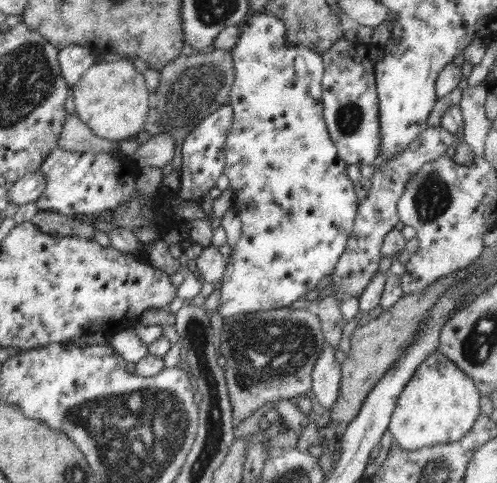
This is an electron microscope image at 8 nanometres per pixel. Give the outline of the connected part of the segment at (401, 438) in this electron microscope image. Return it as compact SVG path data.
M436 350L424 359L403 388L388 430L394 442L406 450L458 442L464 434L471 431L481 415L480 397L472 378L442 355L440 350Z

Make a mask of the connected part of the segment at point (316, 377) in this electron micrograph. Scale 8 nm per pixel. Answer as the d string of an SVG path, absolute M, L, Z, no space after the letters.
M325 343L311 374L311 391L314 392L316 400L328 410L337 401L341 381L341 364L334 355L334 348Z

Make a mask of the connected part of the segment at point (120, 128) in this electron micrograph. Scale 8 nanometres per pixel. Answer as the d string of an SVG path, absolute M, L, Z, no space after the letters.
M126 59L102 61L88 68L82 79L71 87L71 96L76 105L75 116L82 119L96 136L116 142L142 135L152 102L144 75Z

